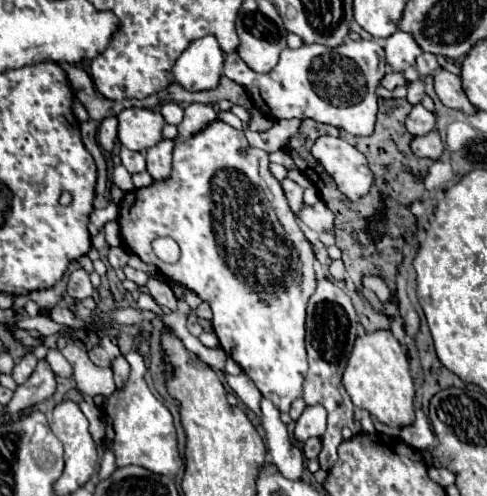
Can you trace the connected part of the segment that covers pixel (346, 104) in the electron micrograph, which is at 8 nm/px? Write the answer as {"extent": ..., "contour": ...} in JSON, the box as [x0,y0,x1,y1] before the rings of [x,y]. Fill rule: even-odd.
{"extent":[222,39,386,135],"contour":[[[344,39],[344,45],[326,47],[326,45],[302,45],[298,49],[286,47],[280,53],[278,65],[270,73],[252,71],[240,55],[228,53],[224,59],[222,73],[248,89],[252,105],[264,113],[264,117],[274,119],[314,119],[338,129],[348,131],[350,135],[372,135],[378,99],[376,87],[380,85],[386,73],[384,49],[376,41],[352,41]]]}

